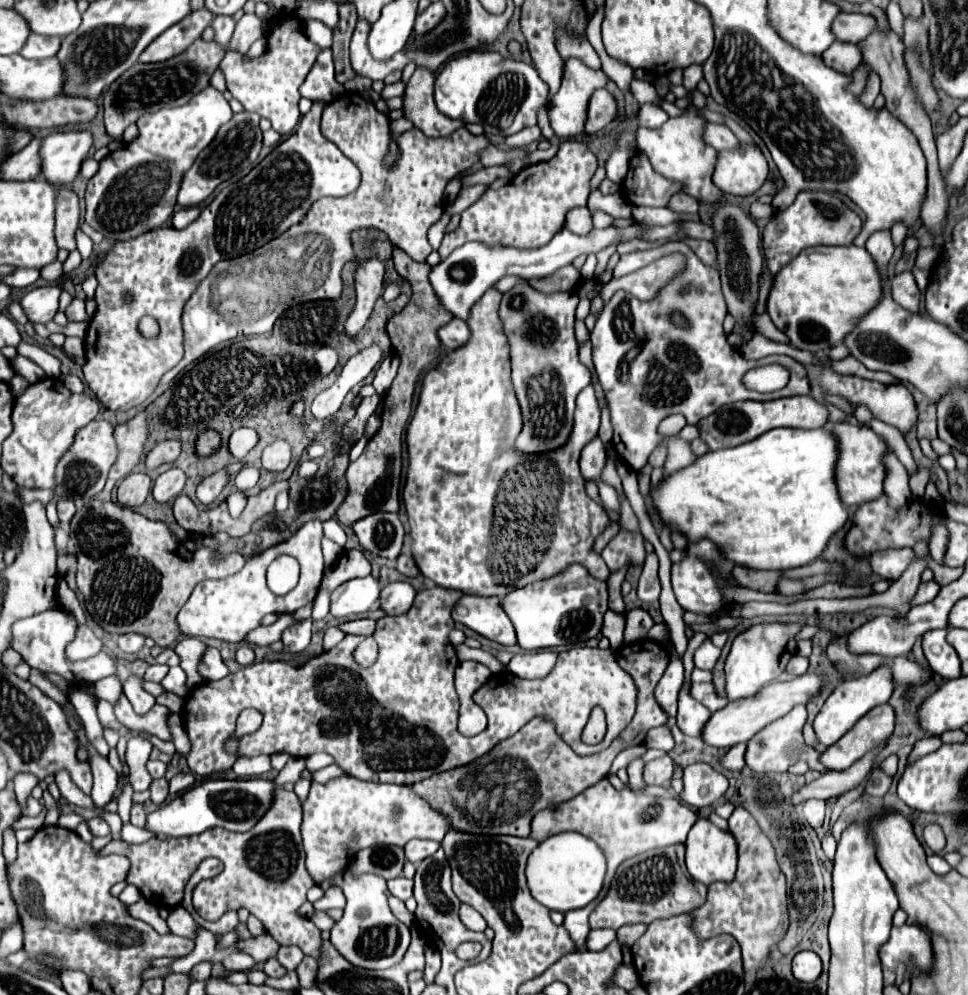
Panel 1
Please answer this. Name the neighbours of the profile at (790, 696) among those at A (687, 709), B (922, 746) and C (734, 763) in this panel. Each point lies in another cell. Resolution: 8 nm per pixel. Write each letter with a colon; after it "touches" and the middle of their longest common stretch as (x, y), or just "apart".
A: touches (704, 724)
B: apart
C: touches (736, 744)

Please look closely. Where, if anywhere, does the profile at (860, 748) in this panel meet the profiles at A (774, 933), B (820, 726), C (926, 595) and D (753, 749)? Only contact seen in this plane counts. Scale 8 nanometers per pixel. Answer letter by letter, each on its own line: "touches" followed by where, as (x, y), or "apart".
A: apart
B: touches (857, 722)
C: apart
D: touches (820, 762)

